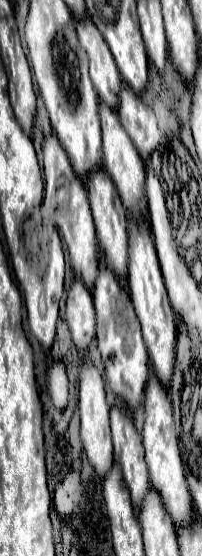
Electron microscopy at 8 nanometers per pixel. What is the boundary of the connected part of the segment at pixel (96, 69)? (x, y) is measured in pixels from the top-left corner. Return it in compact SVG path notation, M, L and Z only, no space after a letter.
M89 17L75 21L75 31L81 47L89 55L89 73L99 97L109 107L117 107L123 81L121 81L121 73L117 73L117 63L113 61L113 55L109 53L105 39L101 37L99 29Z

